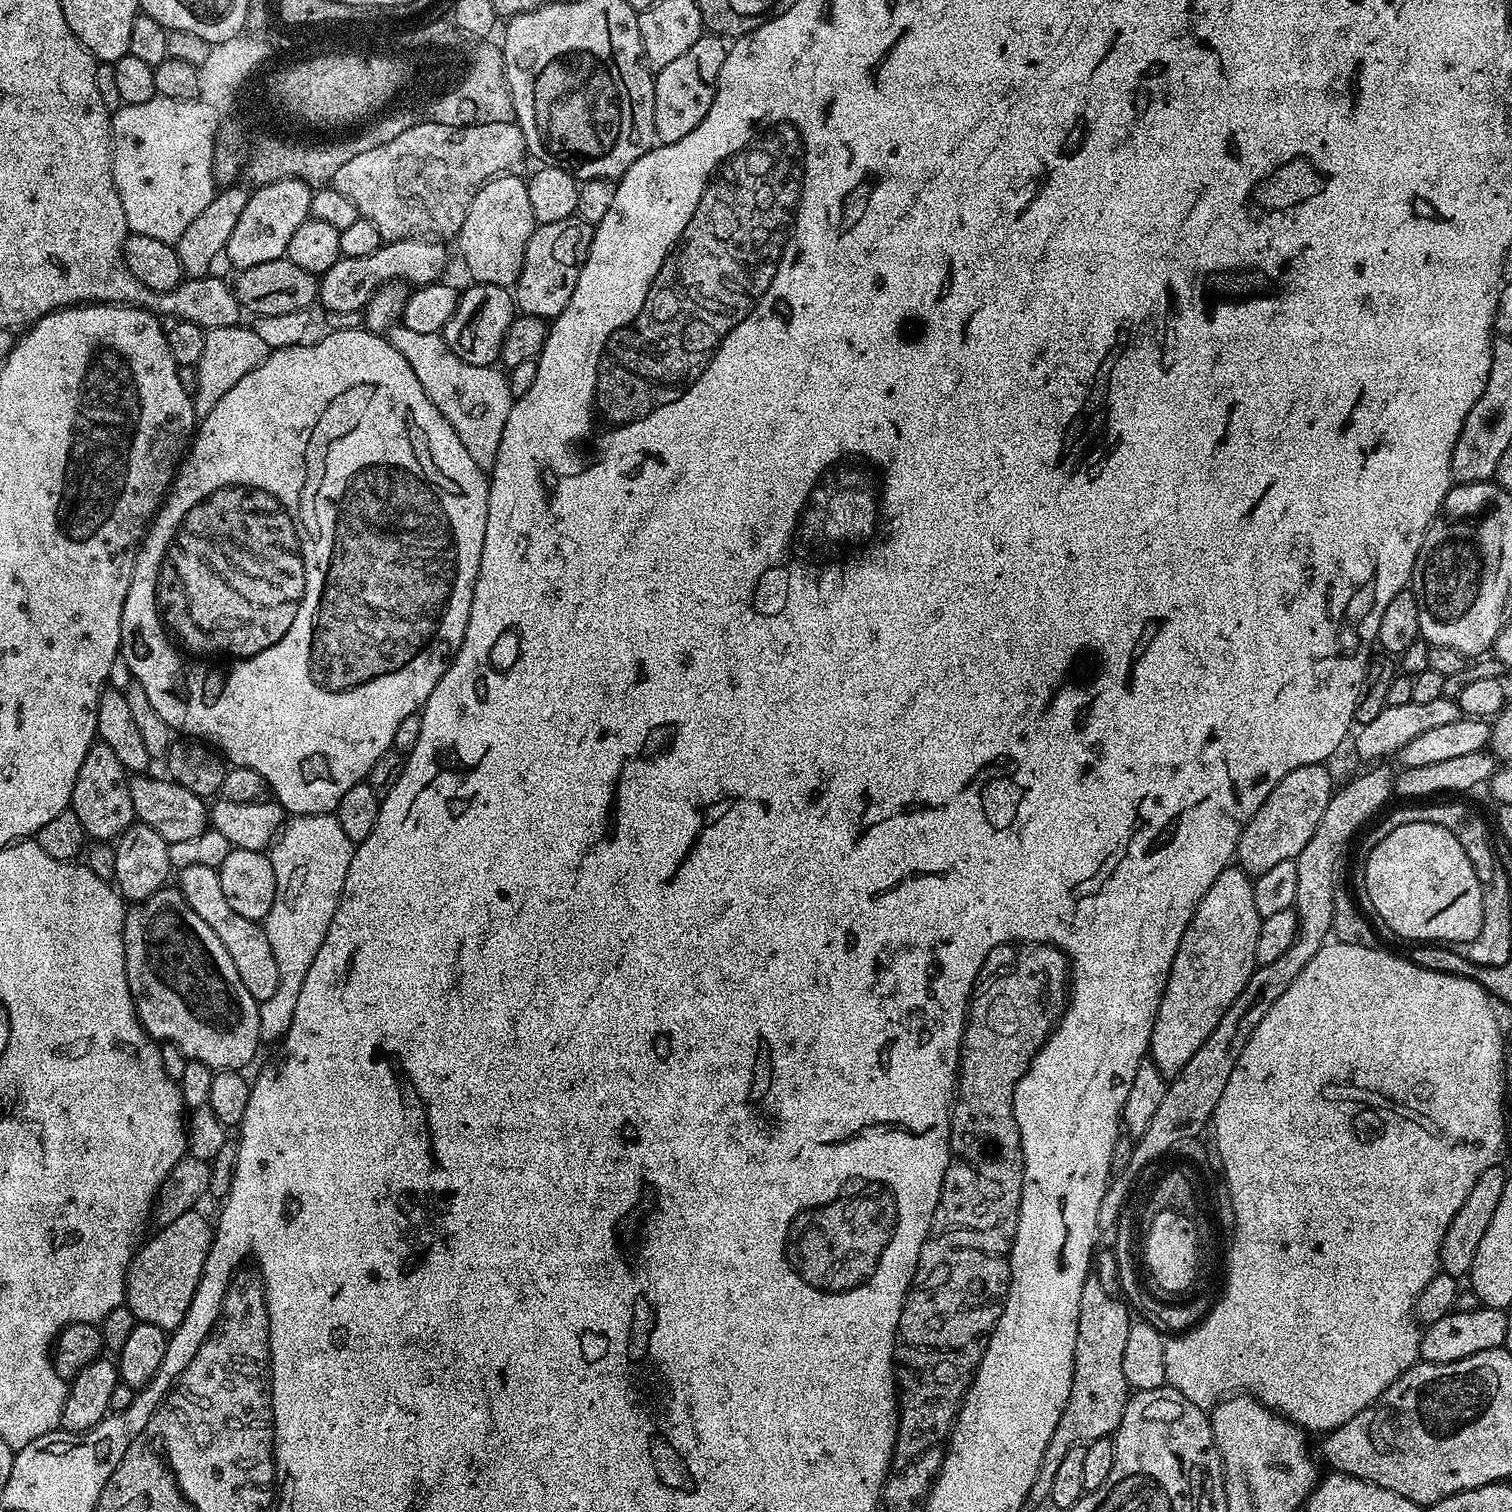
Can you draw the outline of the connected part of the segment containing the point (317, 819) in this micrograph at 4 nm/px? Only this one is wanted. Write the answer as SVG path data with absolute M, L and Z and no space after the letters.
M332 814L292 816L271 845L276 893L274 906L270 906L270 914L264 917L262 927L278 962L278 990L274 990L270 998L259 1001L261 1041L283 1040L290 1030L290 1022L294 1022L302 982L306 982L306 974L318 955L318 946L322 946L326 930L330 930L342 886L346 886L353 851L352 840L346 838L346 830L342 830Z

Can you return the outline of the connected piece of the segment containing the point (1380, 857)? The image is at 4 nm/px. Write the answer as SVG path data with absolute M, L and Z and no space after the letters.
M1406 822L1406 826L1398 826L1394 830L1390 830L1390 834L1386 834L1386 838L1376 840L1373 845L1368 852L1368 857L1364 860L1364 892L1368 895L1373 910L1380 915L1381 922L1394 935L1401 936L1404 940L1412 940L1411 942L1451 942L1453 945L1465 944L1478 938L1484 921L1482 886L1478 882L1478 874L1474 874L1474 866L1470 866L1470 858L1466 858L1466 850L1462 850L1458 838L1454 838L1454 834L1450 834L1450 830L1446 830L1434 822Z

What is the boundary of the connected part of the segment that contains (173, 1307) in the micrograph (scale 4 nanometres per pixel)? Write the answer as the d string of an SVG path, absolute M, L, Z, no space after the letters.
M193 1210L182 1214L182 1218L174 1218L174 1222L163 1225L159 1231L153 1240L145 1239L133 1255L132 1263L128 1265L128 1281L124 1283L124 1294L127 1308L136 1315L139 1323L158 1326L171 1334L184 1321L190 1310L190 1302L198 1290L198 1282L202 1278L204 1263L212 1245L214 1228L210 1220L208 1224L207 1218L200 1210Z

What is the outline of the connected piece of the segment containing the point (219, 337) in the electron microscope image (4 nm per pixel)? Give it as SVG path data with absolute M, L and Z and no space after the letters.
M243 323L234 326L218 326L209 328L204 333L206 343L202 349L202 358L198 358L195 364L198 370L198 390L192 397L192 409L196 411L197 417L203 418L218 406L218 398L226 394L233 386L238 386L250 370L254 370L267 358L270 351L266 342L262 342L252 326Z

